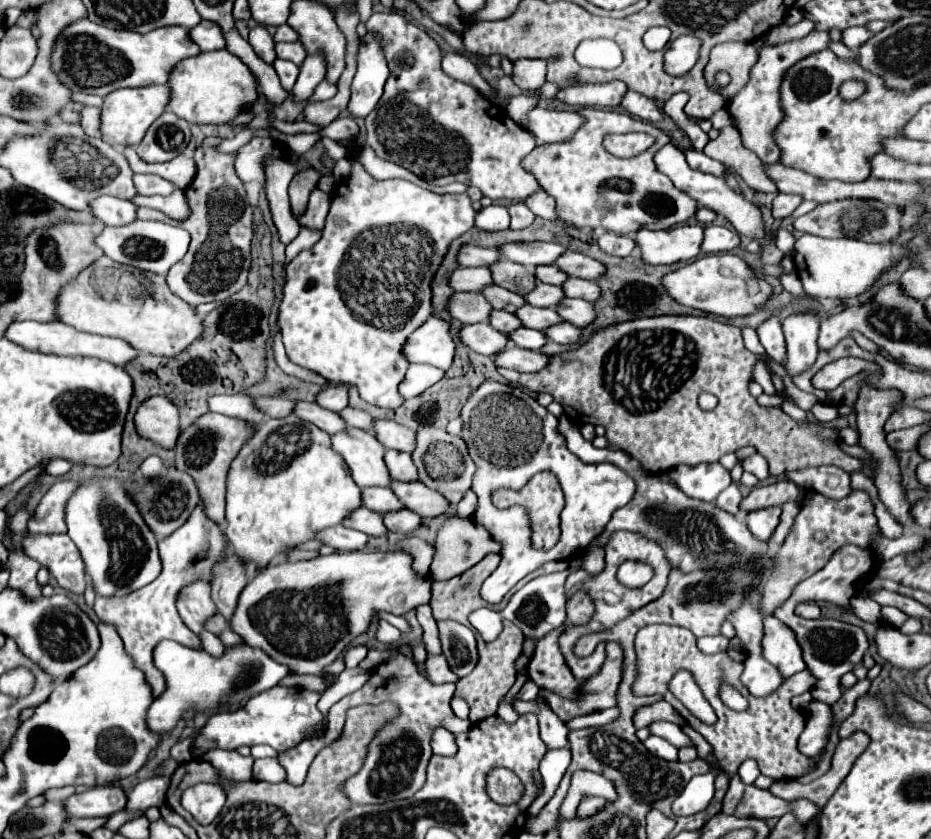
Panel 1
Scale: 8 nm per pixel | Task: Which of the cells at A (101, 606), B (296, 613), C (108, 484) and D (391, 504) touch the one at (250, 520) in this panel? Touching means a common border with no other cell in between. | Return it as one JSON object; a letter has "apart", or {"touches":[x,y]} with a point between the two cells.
{"A":{"touches":[226,537]},"B":{"touches":[267,565]},"C":"apart","D":{"touches":[361,496]}}

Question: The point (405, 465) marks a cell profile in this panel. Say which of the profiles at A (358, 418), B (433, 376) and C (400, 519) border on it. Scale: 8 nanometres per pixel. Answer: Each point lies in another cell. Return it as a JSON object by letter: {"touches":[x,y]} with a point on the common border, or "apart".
{"A":"apart","B":"apart","C":"apart"}

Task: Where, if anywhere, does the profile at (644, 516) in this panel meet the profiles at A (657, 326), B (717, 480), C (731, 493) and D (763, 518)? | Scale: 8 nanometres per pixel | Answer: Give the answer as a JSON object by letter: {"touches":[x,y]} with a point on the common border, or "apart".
{"A":{"touches":[637,461]},"B":{"touches":[690,497]},"C":{"touches":[724,510]},"D":{"touches":[752,533]}}

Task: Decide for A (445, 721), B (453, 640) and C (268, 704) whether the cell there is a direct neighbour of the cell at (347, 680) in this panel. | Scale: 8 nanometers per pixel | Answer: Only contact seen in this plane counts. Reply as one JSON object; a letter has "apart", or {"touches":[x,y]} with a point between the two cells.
{"A":{"touches":[349,693]},"B":"apart","C":{"touches":[318,708]}}

